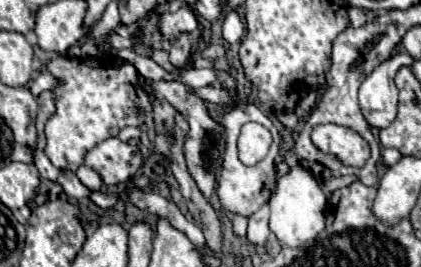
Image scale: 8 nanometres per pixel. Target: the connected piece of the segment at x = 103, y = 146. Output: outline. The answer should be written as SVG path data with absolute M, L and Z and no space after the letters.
M109 138L89 150L85 164L95 168L107 186L119 186L135 176L143 164L143 154L139 146L121 142L119 138Z

